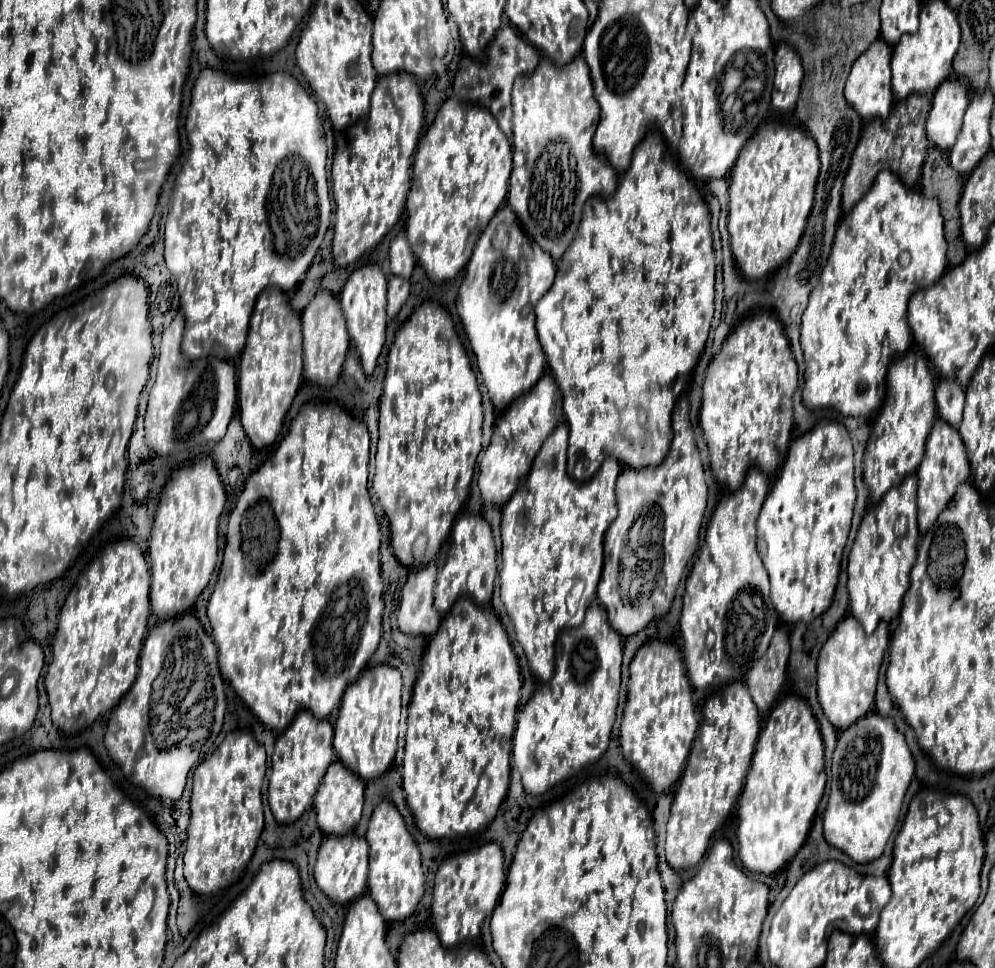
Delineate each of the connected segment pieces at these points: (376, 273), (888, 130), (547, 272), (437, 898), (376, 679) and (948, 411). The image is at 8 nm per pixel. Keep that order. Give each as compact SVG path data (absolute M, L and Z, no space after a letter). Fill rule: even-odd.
M366 264L358 270L352 272L352 276L348 278L348 282L344 284L338 300L340 306L344 310L346 316L346 328L348 328L348 336L354 342L356 350L360 352L360 360L364 366L366 376L372 376L378 356L384 348L386 342L386 274L382 272L382 268L378 264Z
M910 94L904 102L896 102L888 120L872 120L870 126L862 130L860 142L852 154L852 164L844 178L844 196L842 196L842 210L848 214L852 206L870 190L874 176L880 168L890 168L904 186L916 186L920 178L920 166L924 164L928 152L928 138L926 138L926 118L930 112L930 100L924 94ZM872 162L872 164L870 164ZM876 162L876 164L874 164Z
M502 206L478 238L456 298L456 310L476 354L478 370L498 412L504 412L512 400L526 394L544 374L544 352L534 328L534 306L552 286L554 276L552 256L530 240L516 214Z
M490 842L476 850L446 858L436 872L434 900L432 900L432 926L446 948L454 948L462 942L476 940L484 918L500 902L504 890L504 854L500 844Z
M376 666L366 670L358 682L346 688L334 722L334 750L340 762L362 780L380 778L394 760L400 722L402 678L396 668Z
M940 380L936 388L936 406L938 406L938 416L950 426L958 428L960 414L964 408L964 388L956 382Z

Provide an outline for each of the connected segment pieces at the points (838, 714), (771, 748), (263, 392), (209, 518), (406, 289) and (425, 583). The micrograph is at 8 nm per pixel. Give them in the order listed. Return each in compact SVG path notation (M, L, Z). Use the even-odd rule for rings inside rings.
M848 616L822 646L818 656L818 700L826 718L838 730L846 730L846 726L852 726L852 722L858 722L864 714L874 710L878 672L888 642L888 624L880 624L872 636L866 636L860 624Z
M788 696L782 702L776 704L776 708L770 712L766 718L764 730L758 738L756 752L752 758L752 766L746 778L744 792L738 800L738 842L740 842L740 860L742 864L760 874L774 874L782 870L802 848L810 826L812 818L816 814L818 802L824 794L826 786L826 774L824 774L824 742L818 730L818 722L802 698Z
M266 288L250 318L250 332L240 356L238 408L242 428L254 450L262 450L278 438L284 416L302 384L302 322L290 308L284 292Z
M210 456L182 466L170 476L158 502L148 544L152 564L150 604L160 620L192 612L198 596L208 586L218 560L218 520L224 502L226 492Z
M392 276L388 282L388 316L394 318L410 294L410 282L400 276Z
M434 562L418 572L410 572L408 582L402 588L398 608L398 626L402 634L424 638L432 638L432 634L436 634L442 616L434 608L434 580Z

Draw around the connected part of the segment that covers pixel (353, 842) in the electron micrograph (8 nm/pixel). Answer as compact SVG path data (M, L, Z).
M356 834L346 836L326 836L320 850L318 860L314 866L314 880L320 888L320 892L332 902L332 904L350 904L354 898L360 898L360 894L366 894L368 888L368 844L364 838L358 838Z

